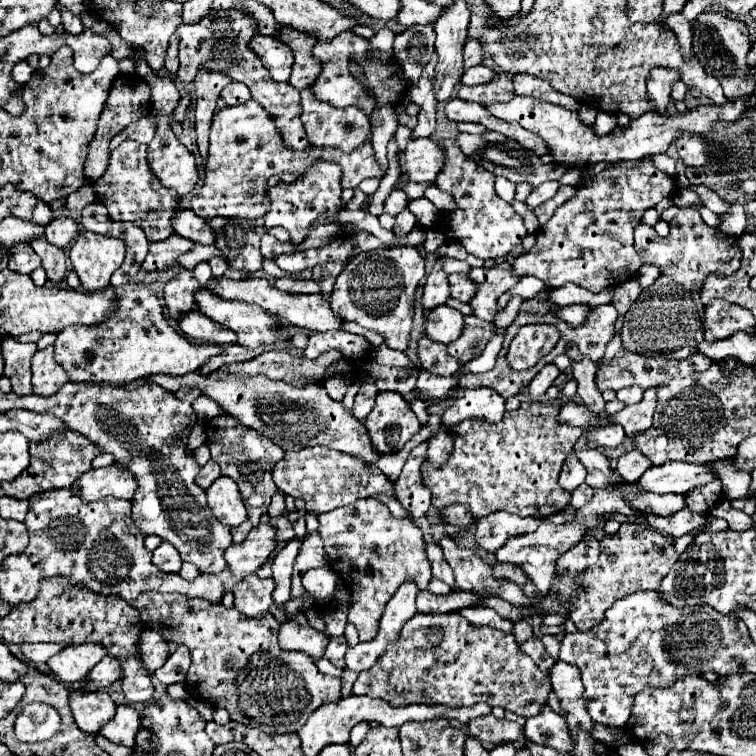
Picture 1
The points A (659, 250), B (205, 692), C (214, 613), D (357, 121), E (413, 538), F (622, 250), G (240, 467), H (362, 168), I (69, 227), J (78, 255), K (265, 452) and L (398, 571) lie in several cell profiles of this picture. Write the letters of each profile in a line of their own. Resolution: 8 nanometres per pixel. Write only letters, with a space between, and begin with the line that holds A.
A
B C
D
E L
F
G K
H
I
J

